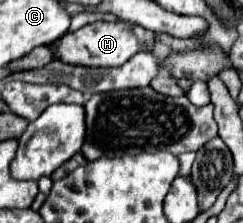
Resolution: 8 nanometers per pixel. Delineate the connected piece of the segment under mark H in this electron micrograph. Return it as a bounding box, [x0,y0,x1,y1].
[49,21,155,67]

